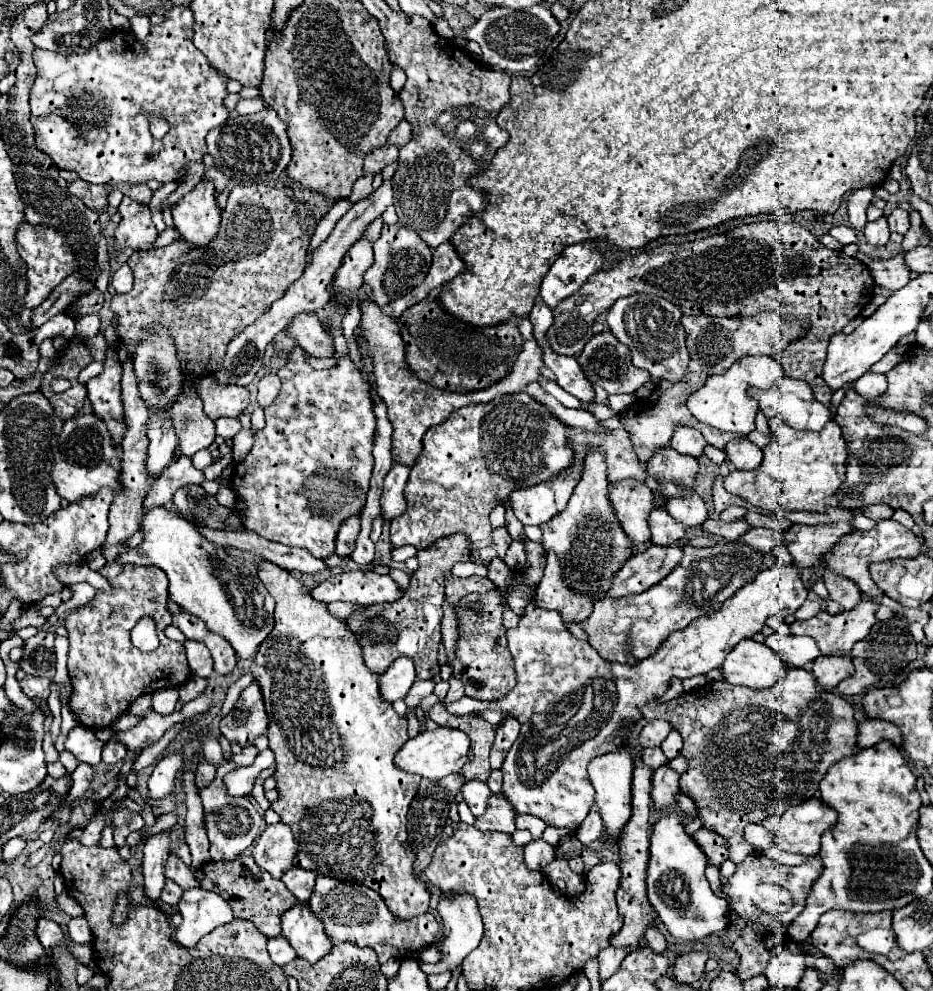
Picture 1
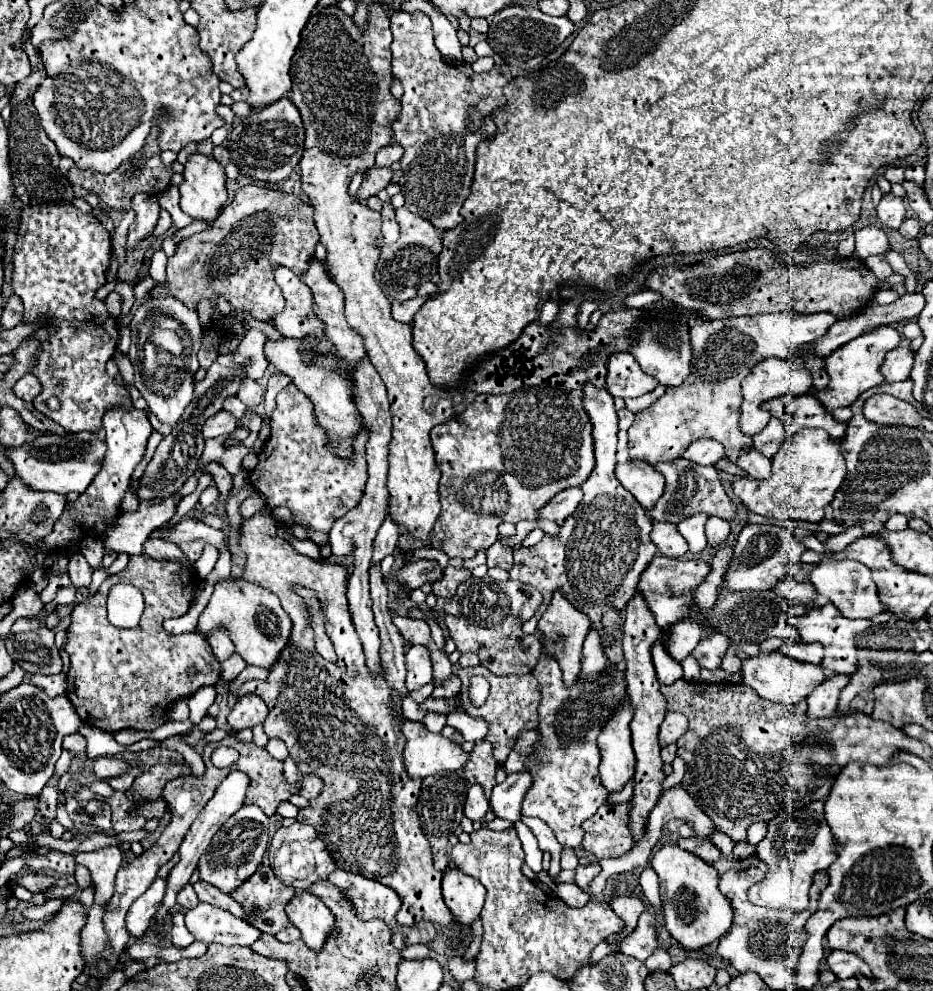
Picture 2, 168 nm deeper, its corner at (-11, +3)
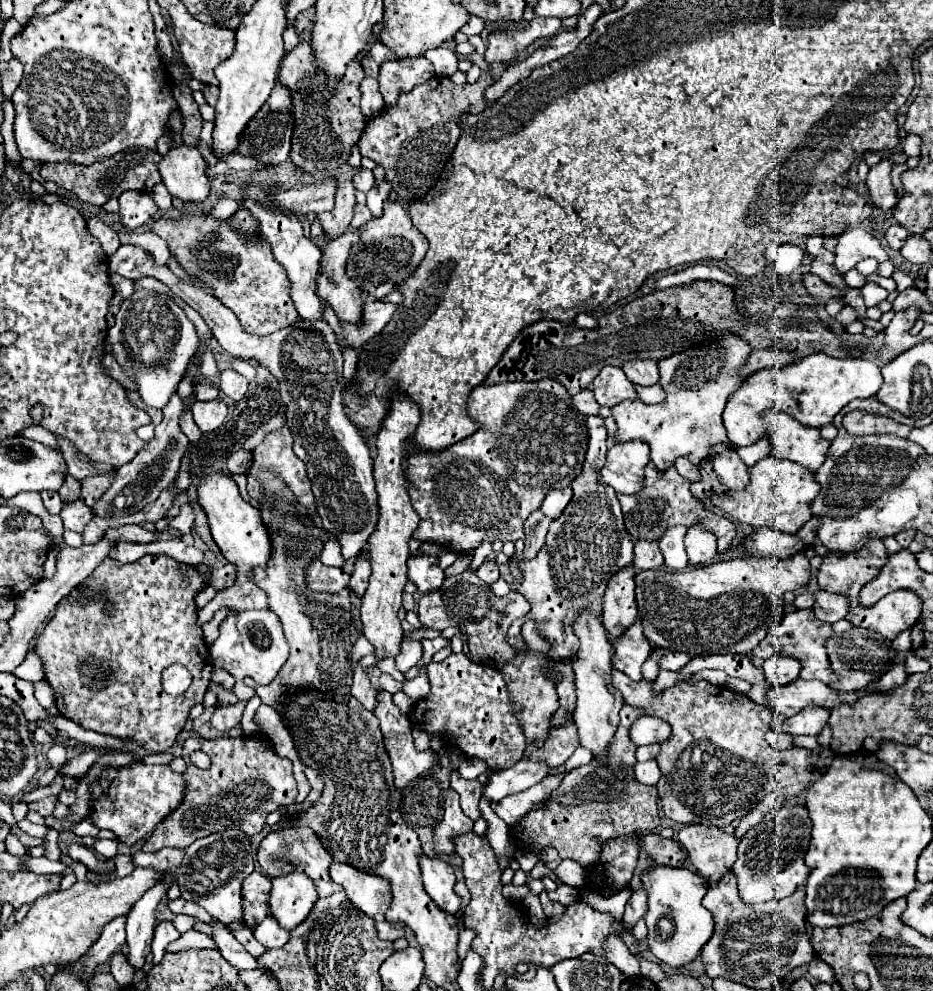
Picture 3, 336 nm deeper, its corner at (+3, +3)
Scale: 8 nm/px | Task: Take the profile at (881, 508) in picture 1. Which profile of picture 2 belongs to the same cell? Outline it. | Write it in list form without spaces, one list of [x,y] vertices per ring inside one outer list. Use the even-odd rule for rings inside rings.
[[[895,513],[895,515],[891,515],[891,517],[887,519],[885,527],[891,529],[891,531],[899,531],[899,529],[905,529],[905,527],[907,527],[907,521],[909,521],[907,515],[903,515],[903,513]]]

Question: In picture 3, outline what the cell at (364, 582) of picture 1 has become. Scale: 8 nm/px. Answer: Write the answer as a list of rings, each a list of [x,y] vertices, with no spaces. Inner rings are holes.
[[[411,557],[407,561],[409,567],[409,579],[417,585],[417,589],[421,589],[423,593],[435,591],[441,587],[443,583],[443,569],[439,567],[439,559],[437,557]]]

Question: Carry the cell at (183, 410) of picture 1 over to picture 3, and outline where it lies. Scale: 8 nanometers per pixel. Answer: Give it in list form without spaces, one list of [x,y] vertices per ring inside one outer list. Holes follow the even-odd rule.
[[[221,397],[207,401],[207,403],[195,401],[195,405],[193,405],[193,419],[203,433],[209,433],[209,431],[221,427],[225,417],[227,417],[227,405]]]

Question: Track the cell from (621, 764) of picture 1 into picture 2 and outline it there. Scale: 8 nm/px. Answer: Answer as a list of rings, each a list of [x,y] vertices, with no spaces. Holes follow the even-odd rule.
[[[623,705],[615,717],[603,727],[599,735],[599,749],[603,753],[603,761],[599,765],[601,781],[611,793],[619,793],[627,781],[635,775],[635,753],[631,747],[631,731],[629,721],[633,713],[629,705]]]

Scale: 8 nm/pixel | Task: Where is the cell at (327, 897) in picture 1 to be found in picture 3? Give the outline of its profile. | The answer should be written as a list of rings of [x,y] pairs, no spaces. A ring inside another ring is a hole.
[[[333,861],[329,873],[331,879],[345,889],[353,905],[357,905],[365,915],[375,921],[381,939],[395,941],[405,935],[403,923],[389,923],[385,919],[385,911],[391,905],[391,885],[385,877],[365,873],[341,861]]]

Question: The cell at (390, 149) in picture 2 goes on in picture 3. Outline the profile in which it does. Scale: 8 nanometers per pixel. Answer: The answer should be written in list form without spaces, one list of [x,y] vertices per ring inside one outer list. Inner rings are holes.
[[[359,169],[355,175],[353,175],[353,185],[355,185],[355,189],[359,189],[359,191],[369,191],[371,187],[373,187],[373,183],[375,183],[375,177],[373,177],[373,171],[371,169]]]

